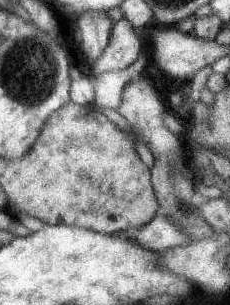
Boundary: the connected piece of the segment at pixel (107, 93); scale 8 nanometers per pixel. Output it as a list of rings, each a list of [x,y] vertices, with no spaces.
[[[125,68],[120,71],[106,71],[92,76],[95,93],[92,106],[118,109],[122,91],[129,83],[130,73],[132,73],[132,69]]]

